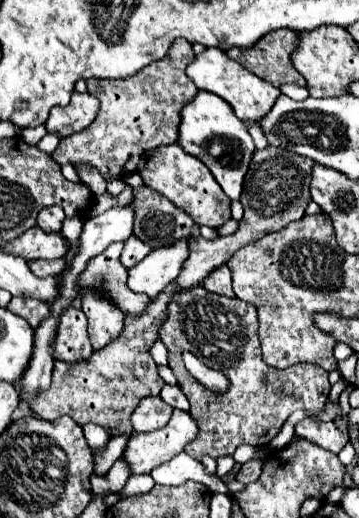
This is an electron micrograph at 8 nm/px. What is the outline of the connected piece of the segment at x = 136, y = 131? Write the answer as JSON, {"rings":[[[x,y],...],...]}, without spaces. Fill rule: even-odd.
{"rings":[[[177,40],[165,58],[151,62],[131,78],[87,80],[87,90],[101,100],[99,114],[85,130],[63,138],[51,156],[57,158],[59,164],[85,162],[97,166],[107,180],[135,172],[143,152],[155,150],[163,144],[173,144],[177,140],[181,106],[197,94],[197,86],[193,86],[185,74],[185,68],[193,60],[195,52],[191,44]]]}

